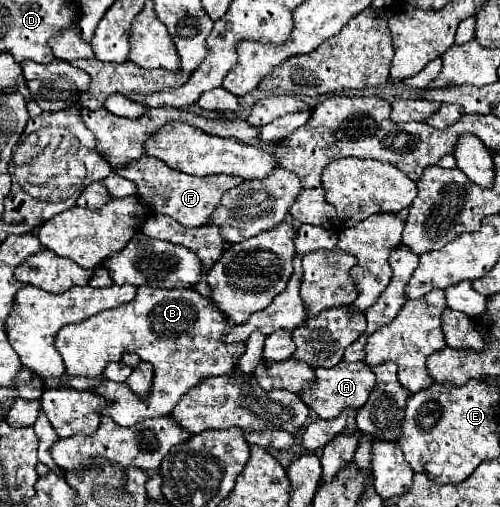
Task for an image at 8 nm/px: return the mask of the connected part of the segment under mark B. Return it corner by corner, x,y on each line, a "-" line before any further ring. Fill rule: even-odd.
140,286
132,302
62,328
54,346
70,376
100,376
106,364
118,362
124,352
134,352
142,361
154,366
154,380
144,398
130,392
128,384
100,384
98,388
92,388
94,394
110,402
110,406
100,410
102,414
108,414
120,426
132,426
144,418
168,416
188,388
196,386
206,376
222,376
238,364
244,344
222,344
220,338
226,328
228,320
222,312
190,288
160,290

